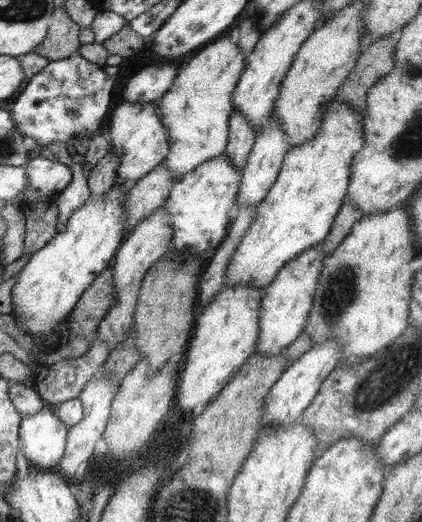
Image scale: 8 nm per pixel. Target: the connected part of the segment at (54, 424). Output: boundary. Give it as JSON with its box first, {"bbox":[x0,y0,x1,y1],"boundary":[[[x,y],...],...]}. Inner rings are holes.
{"bbox":[19,405,69,469],"boundary":[[[46,405],[35,414],[23,415],[19,425],[20,451],[30,466],[55,469],[64,456],[69,427]]]}

